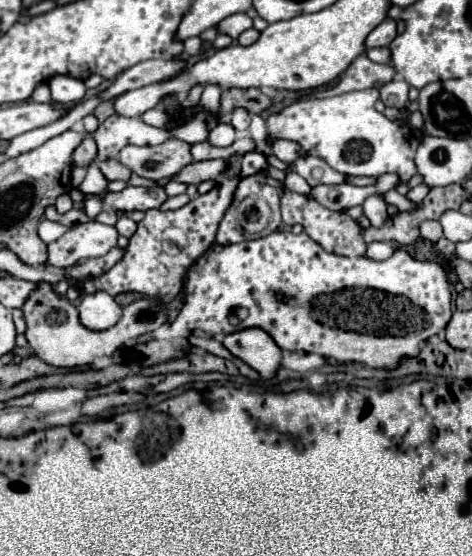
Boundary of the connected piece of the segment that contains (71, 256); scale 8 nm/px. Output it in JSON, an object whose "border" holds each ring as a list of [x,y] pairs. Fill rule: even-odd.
{"border":[[[99,221],[73,225],[57,241],[49,243],[49,265],[67,269],[83,259],[93,259],[109,253],[117,245],[117,229]]]}

